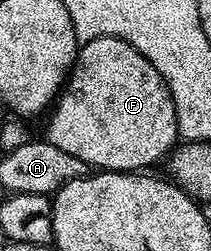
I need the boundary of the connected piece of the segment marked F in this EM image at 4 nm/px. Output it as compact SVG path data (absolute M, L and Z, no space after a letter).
M96 38L78 49L73 69L51 113L47 141L101 172L148 171L148 166L155 165L161 157L162 161L179 142L175 106L164 80L142 54L118 38Z

